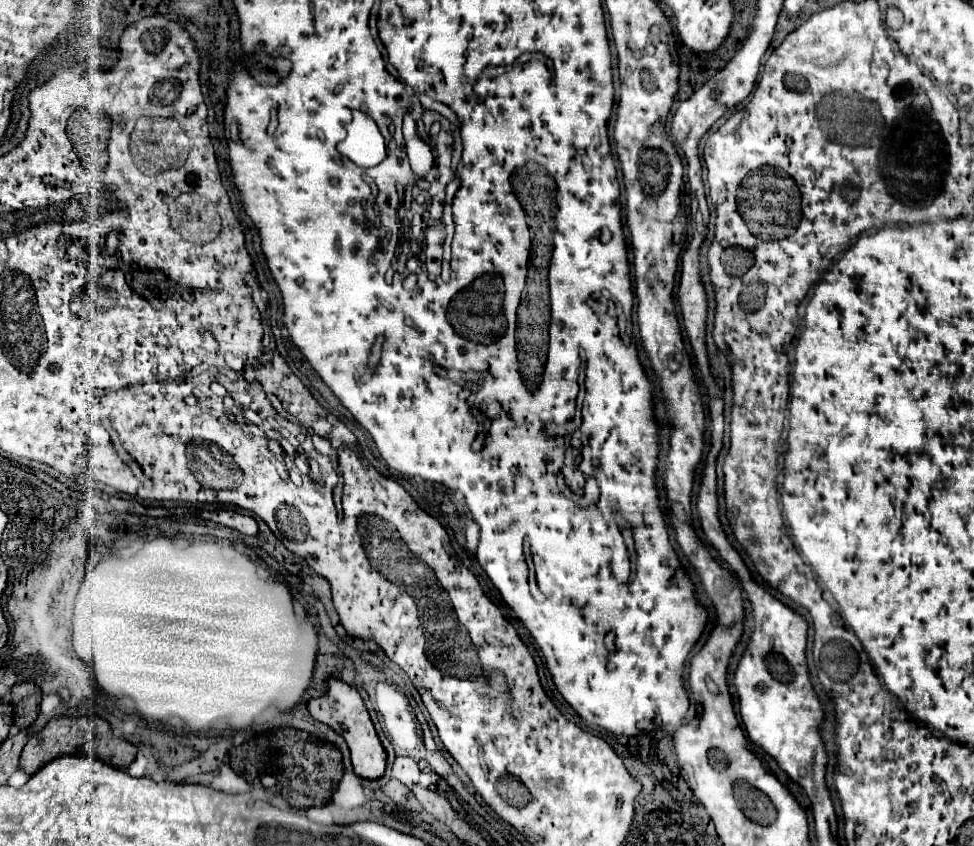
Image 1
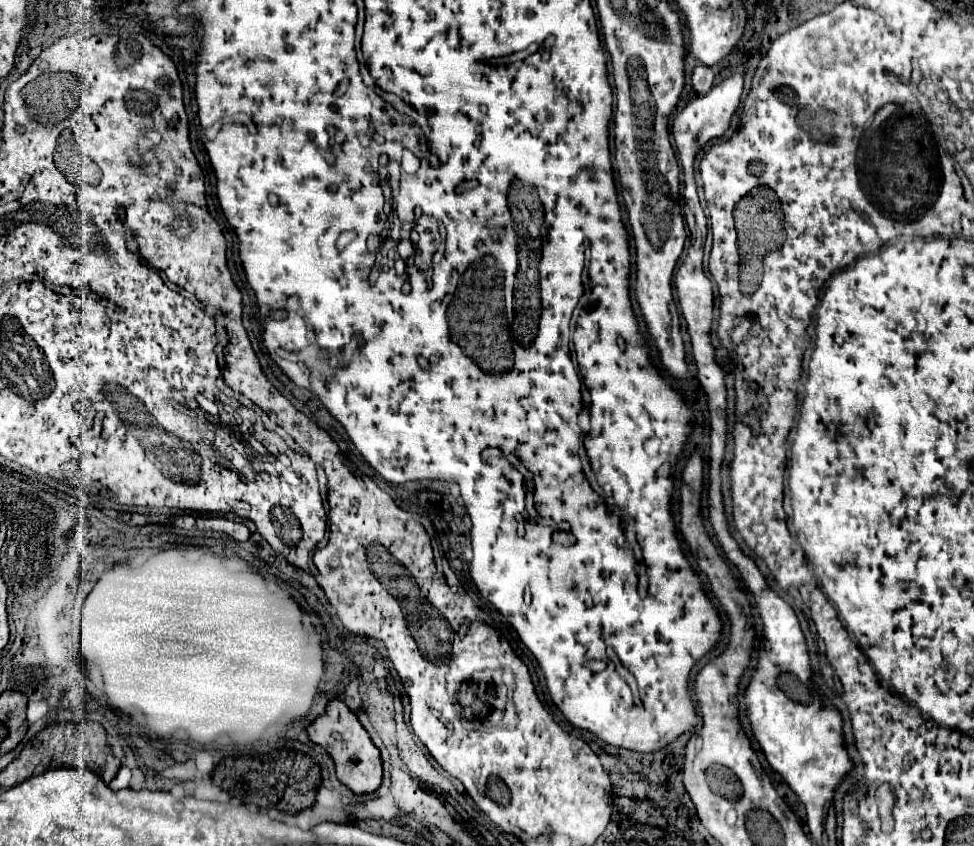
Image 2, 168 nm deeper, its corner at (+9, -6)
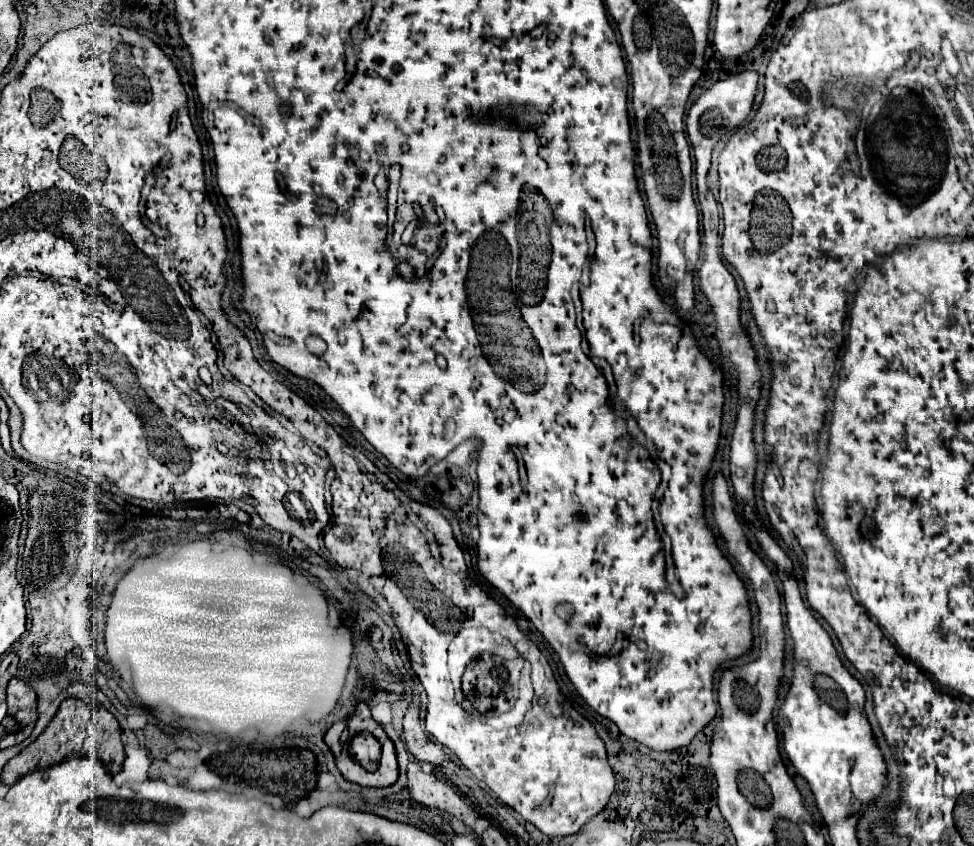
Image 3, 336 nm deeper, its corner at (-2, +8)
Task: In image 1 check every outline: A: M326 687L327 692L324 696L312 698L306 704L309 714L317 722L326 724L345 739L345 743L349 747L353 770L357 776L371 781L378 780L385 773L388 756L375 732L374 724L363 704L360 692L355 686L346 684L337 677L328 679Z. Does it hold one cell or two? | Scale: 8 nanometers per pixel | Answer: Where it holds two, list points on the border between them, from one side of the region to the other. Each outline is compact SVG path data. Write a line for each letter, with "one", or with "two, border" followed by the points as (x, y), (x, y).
A: one

